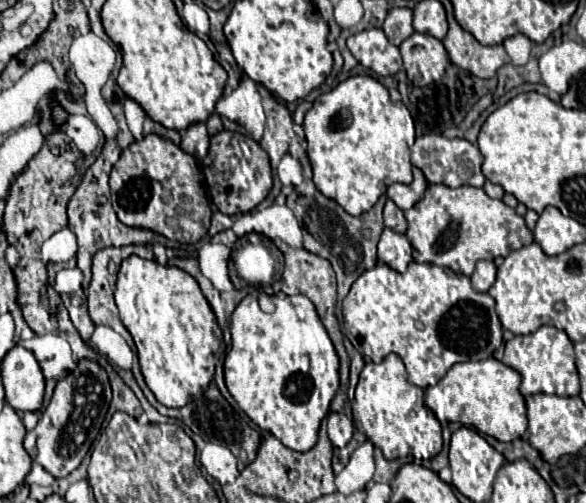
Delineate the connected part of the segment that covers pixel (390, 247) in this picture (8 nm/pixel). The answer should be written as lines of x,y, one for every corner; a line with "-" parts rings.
384,228
382,238
378,242
378,258
396,272
406,272
406,266
412,260
412,246
404,234

